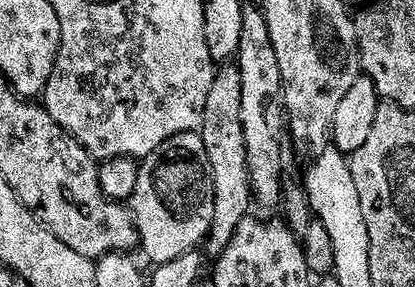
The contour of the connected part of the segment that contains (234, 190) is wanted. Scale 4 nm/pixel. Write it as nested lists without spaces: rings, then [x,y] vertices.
[[[223,66],[215,74],[212,89],[208,93],[208,105],[204,109],[200,134],[206,150],[210,184],[214,187],[214,220],[204,244],[204,251],[207,256],[210,254],[211,257],[217,257],[230,244],[238,226],[248,218],[249,211],[246,210],[252,207],[252,188],[246,169],[246,146],[240,121],[240,75],[237,66]]]

